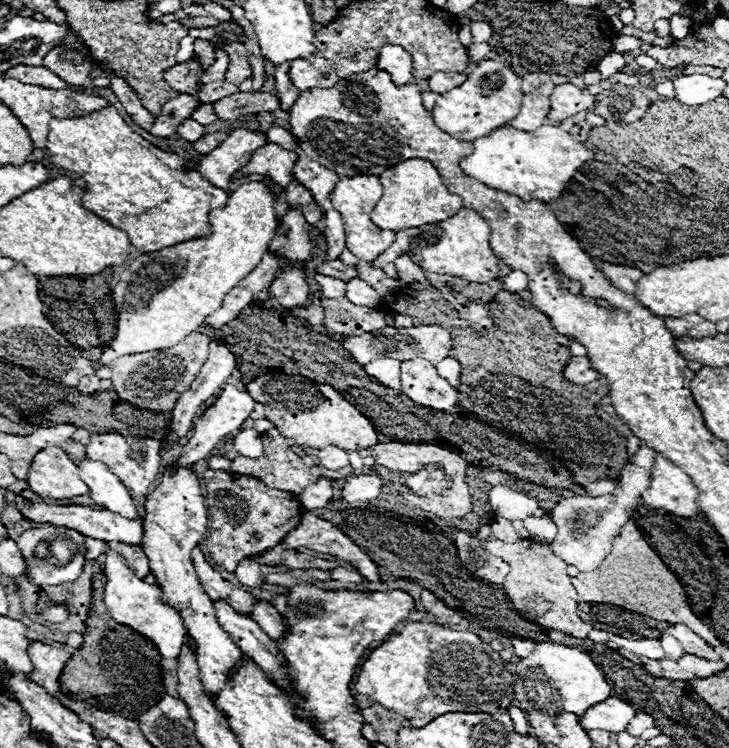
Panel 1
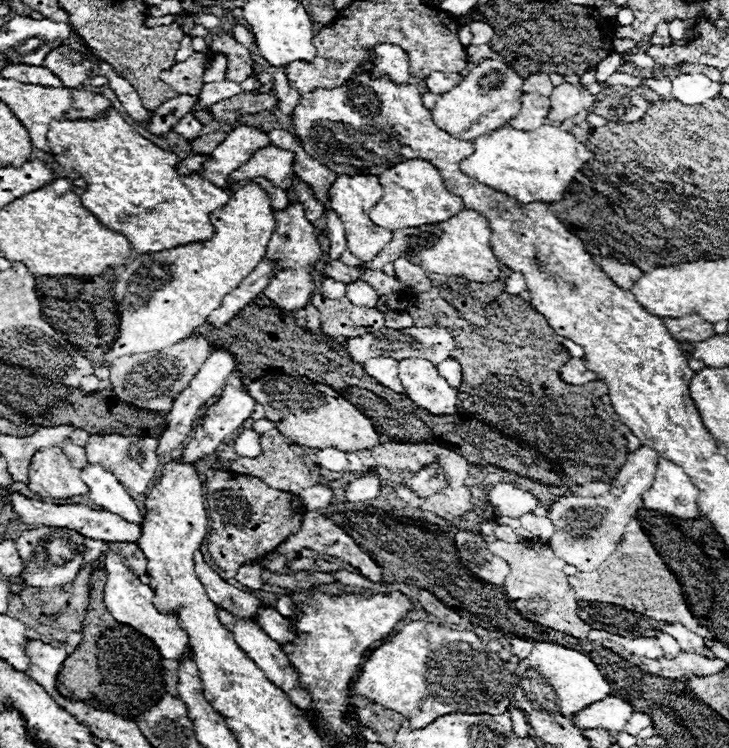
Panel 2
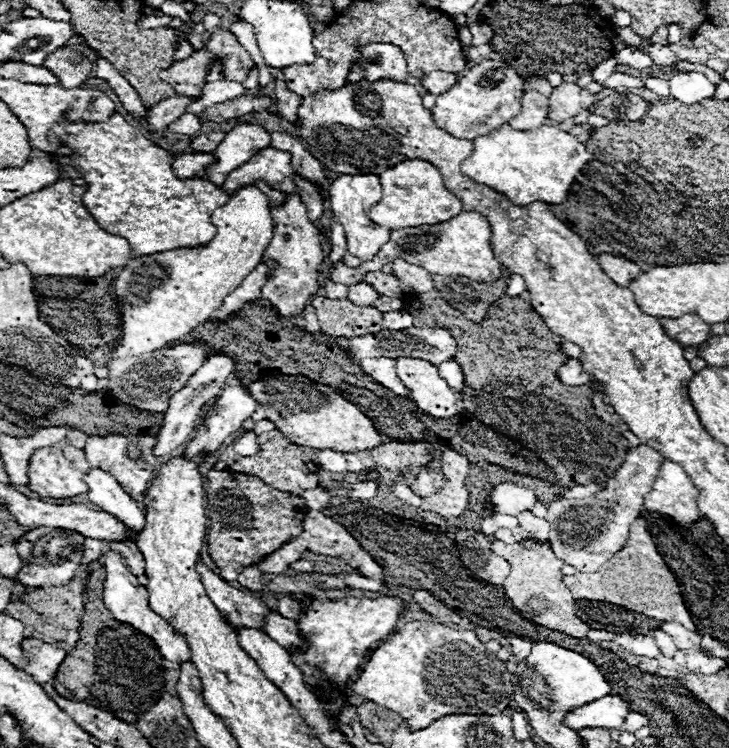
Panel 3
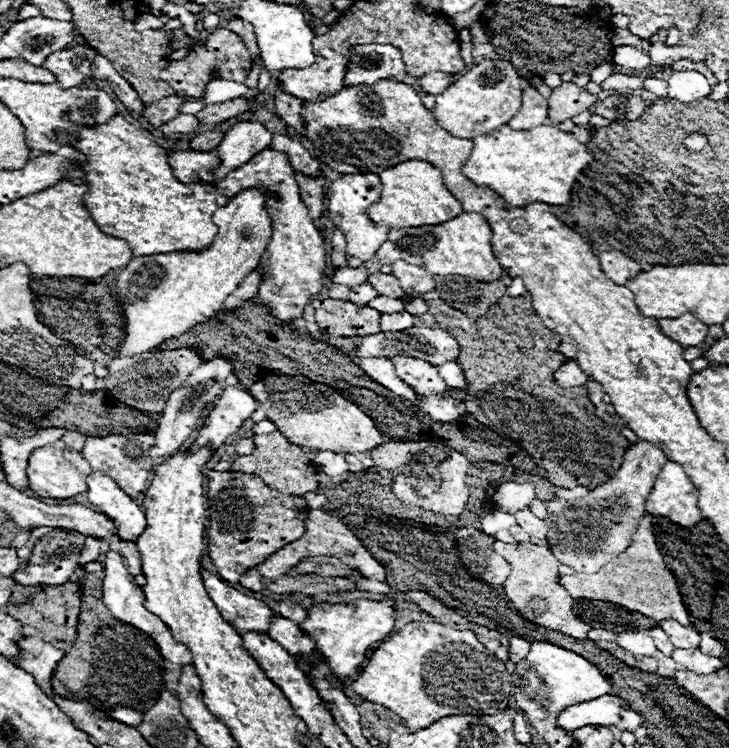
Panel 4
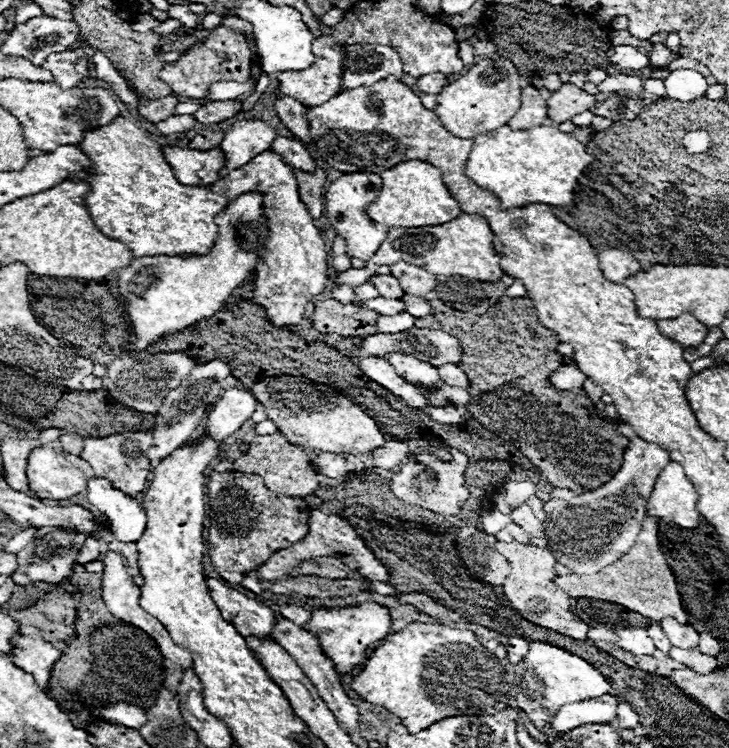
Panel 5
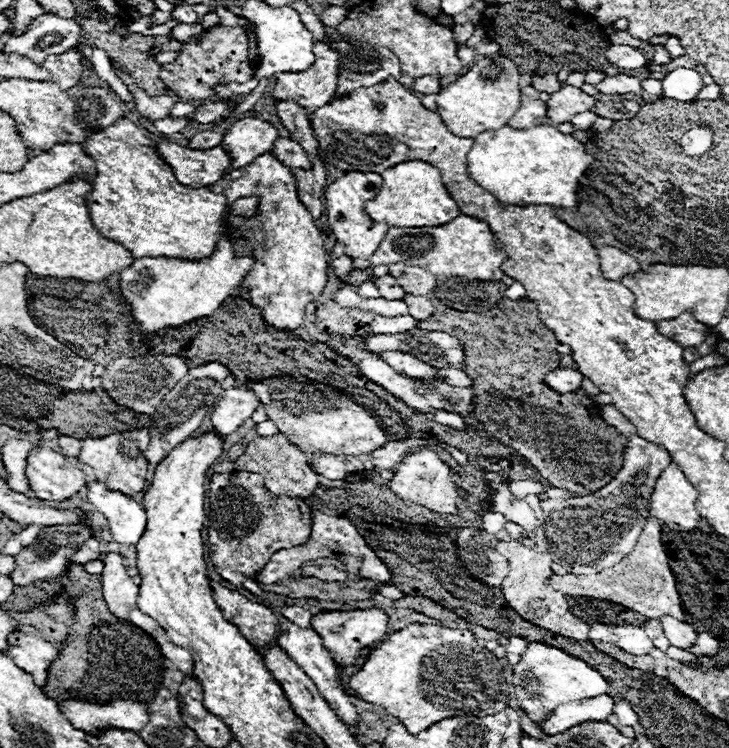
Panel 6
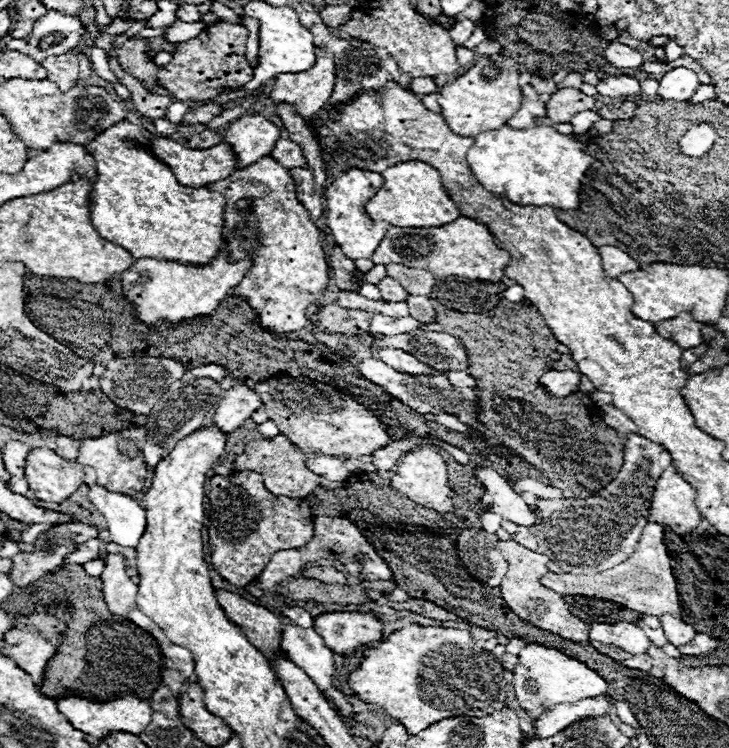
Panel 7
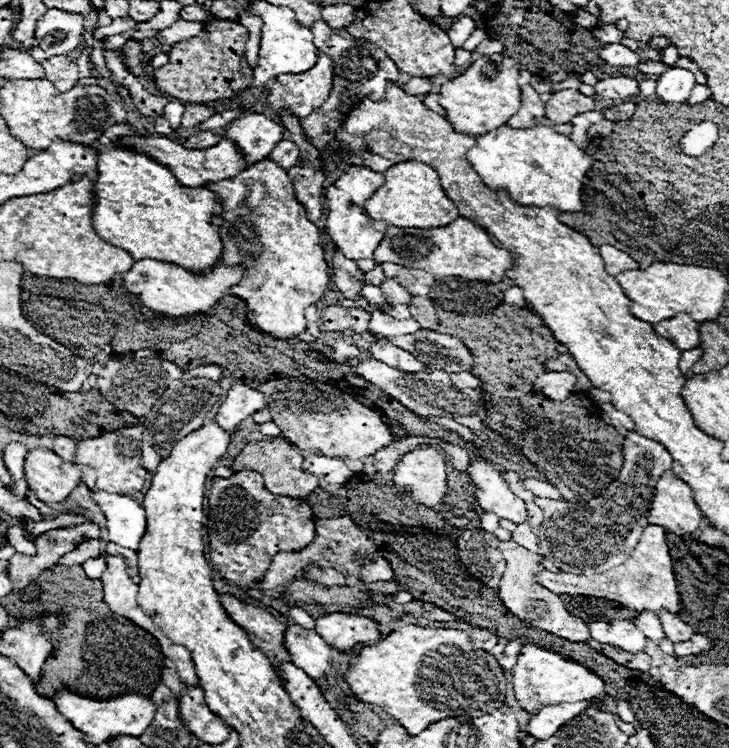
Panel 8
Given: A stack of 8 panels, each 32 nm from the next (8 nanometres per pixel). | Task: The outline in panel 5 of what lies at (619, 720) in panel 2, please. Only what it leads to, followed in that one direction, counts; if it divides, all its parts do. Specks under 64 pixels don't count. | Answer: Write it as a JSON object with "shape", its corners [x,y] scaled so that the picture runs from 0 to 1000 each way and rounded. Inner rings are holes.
{"shape":[[[837,928],[774,941],[760,955],[754,971],[760,979],[779,979],[782,973],[793,973],[798,968],[837,968],[840,963],[845,963],[845,944],[848,936]]]}

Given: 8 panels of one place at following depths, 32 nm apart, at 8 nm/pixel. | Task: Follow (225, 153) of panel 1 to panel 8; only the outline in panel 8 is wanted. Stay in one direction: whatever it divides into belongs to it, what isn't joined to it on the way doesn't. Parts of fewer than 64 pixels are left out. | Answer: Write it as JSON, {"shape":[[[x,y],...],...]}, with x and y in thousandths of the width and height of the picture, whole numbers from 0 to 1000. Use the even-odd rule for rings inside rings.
{"shape":[[[335,152],[316,163],[310,184],[321,187],[326,198],[332,198],[337,214],[348,219],[348,214],[359,214],[373,203],[376,193],[387,187],[387,176],[390,171],[362,152]]]}

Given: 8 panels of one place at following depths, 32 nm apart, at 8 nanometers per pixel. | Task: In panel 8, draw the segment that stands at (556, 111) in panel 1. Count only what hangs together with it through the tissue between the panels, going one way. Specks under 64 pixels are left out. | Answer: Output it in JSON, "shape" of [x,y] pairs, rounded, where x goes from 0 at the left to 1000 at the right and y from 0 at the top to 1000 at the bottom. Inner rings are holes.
{"shape":[[[771,120],[757,126],[757,131],[749,136],[749,158],[757,166],[776,166],[785,163],[787,155],[815,144],[815,131],[801,128],[793,120]]]}

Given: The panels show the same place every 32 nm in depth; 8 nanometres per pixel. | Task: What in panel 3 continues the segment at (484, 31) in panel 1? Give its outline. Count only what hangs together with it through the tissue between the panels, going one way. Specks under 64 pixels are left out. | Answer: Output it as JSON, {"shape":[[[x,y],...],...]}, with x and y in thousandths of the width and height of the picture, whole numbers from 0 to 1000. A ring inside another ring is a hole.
{"shape":[[[650,29],[645,32],[645,43],[647,43],[647,59],[669,59],[675,51],[675,37],[661,32],[661,29]]]}

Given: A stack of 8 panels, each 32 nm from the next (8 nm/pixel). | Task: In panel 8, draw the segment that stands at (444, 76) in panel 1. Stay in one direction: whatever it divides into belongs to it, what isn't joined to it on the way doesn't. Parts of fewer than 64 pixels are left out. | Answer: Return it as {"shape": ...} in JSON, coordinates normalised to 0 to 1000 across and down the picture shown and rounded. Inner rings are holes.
{"shape":[[[562,104],[562,107],[551,115],[551,120],[554,120],[557,126],[562,126],[562,128],[579,128],[579,126],[590,123],[590,107],[587,107],[587,104]]]}

